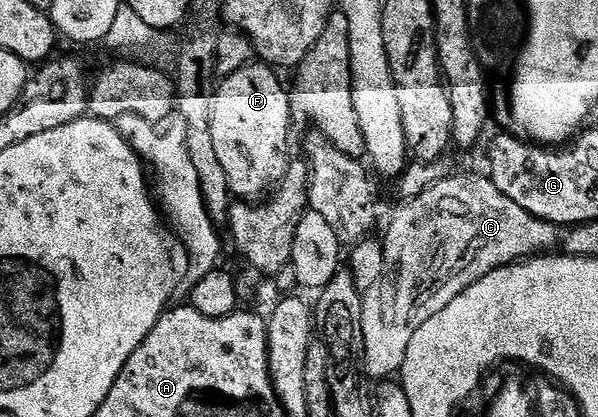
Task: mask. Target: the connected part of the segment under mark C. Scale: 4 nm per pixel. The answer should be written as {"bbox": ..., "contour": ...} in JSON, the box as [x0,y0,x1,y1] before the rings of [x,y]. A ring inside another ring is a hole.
{"bbox":[361,174,559,382],"contour":[[[450,174],[435,186],[423,190],[423,194],[419,194],[415,199],[406,200],[398,203],[398,205],[398,208],[393,212],[393,217],[389,220],[389,229],[386,230],[385,236],[383,235],[383,243],[385,245],[383,274],[379,278],[379,282],[375,282],[375,286],[371,286],[371,290],[367,290],[363,294],[361,301],[363,306],[365,375],[373,382],[388,381],[400,373],[403,366],[403,358],[407,354],[407,346],[411,342],[413,335],[415,335],[415,330],[419,330],[419,326],[423,326],[423,322],[427,322],[427,318],[435,318],[435,314],[439,314],[439,310],[443,310],[443,306],[447,306],[447,302],[451,302],[451,298],[459,298],[459,294],[463,294],[463,290],[467,290],[467,286],[479,282],[479,278],[491,274],[497,268],[505,268],[508,264],[516,264],[526,258],[533,258],[538,254],[548,253],[550,250],[556,249],[553,247],[556,244],[558,247],[559,244],[558,225],[547,222],[543,218],[535,218],[531,214],[527,214],[527,210],[523,210],[523,206],[518,206],[515,202],[511,202],[511,198],[507,198],[507,194],[503,194],[489,179],[488,175],[485,174],[481,174],[481,176],[456,176],[456,174]]]}

